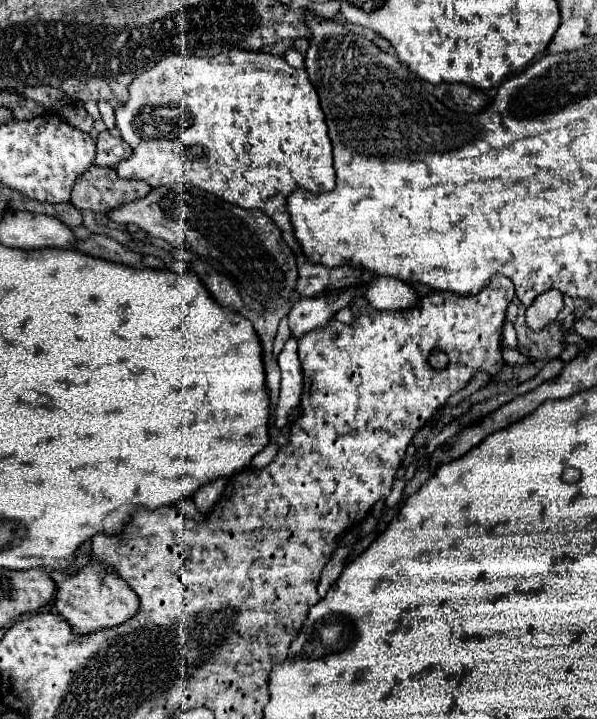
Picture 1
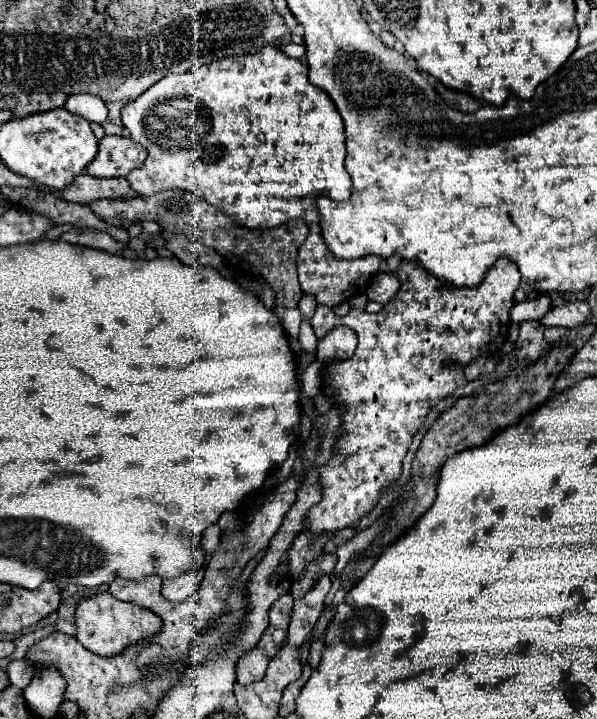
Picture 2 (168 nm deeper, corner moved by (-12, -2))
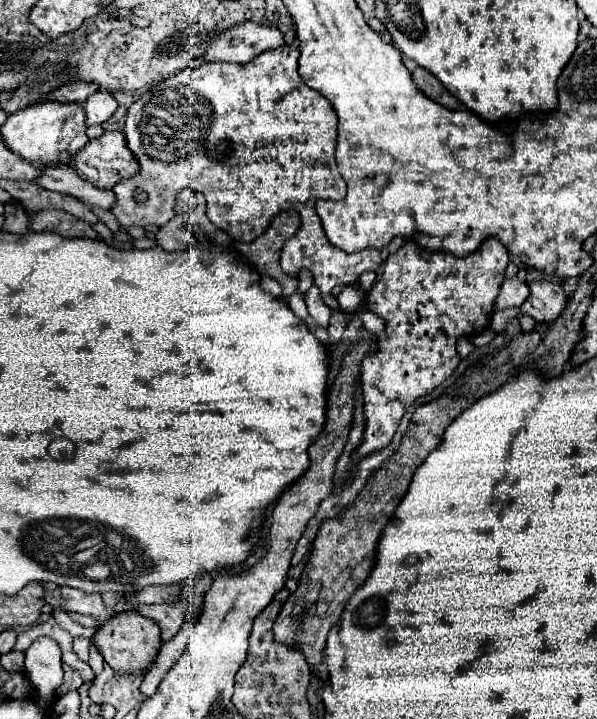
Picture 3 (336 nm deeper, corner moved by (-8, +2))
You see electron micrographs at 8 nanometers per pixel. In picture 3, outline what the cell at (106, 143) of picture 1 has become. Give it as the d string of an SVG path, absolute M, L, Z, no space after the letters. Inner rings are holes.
M106 131L100 139L92 139L88 145L84 145L84 149L80 149L80 153L74 153L74 157L70 159L70 167L84 181L90 181L98 189L112 189L122 179L128 179L140 171L138 161L126 147L126 139L120 131Z

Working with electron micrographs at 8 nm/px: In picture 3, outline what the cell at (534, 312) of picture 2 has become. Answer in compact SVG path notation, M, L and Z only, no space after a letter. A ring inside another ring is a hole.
M518 277L504 279L500 285L500 293L496 297L494 309L506 309L506 307L520 307L528 297L528 285L522 283Z

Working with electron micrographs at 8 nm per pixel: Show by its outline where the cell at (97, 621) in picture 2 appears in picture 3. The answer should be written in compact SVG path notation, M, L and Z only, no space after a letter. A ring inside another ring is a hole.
M134 611L120 613L114 619L110 619L108 623L104 623L96 631L92 641L98 645L106 663L114 669L114 675L142 675L142 673L146 673L154 665L160 645L162 645L160 627L152 619L146 619Z

